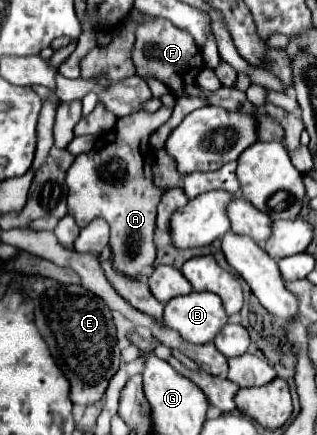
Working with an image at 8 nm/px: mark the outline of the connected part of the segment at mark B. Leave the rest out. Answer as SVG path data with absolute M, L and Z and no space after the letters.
M192 291L184 297L174 297L164 307L166 327L178 331L186 341L204 345L210 343L228 323L222 301L210 291Z

